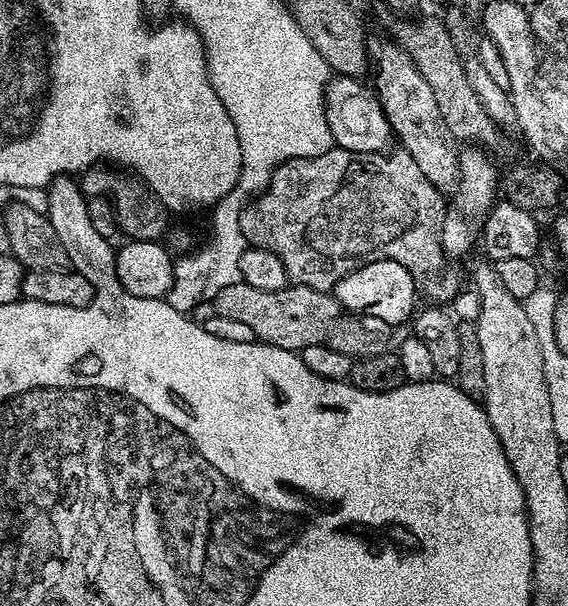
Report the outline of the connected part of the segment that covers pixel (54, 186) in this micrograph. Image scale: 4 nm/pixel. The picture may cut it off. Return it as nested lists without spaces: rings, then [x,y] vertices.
[[[60,176],[51,182],[46,194],[45,213],[47,219],[53,225],[54,232],[60,237],[61,244],[64,245],[65,254],[70,260],[70,269],[81,275],[87,283],[93,285],[94,298],[91,302],[99,302],[102,294],[111,294],[115,298],[130,297],[120,280],[117,279],[116,247],[111,246],[112,241],[101,236],[92,224],[87,198],[82,187],[72,177]]]

